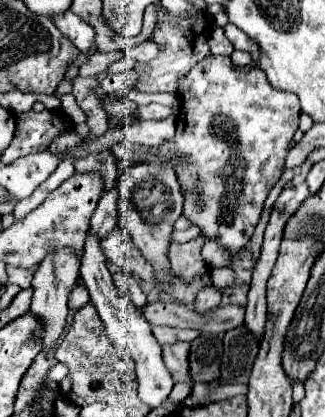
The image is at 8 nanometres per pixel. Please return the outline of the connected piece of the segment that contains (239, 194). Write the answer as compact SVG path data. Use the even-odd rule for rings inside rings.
M210 55L204 59L204 63L198 63L184 77L178 93L182 97L182 105L176 117L176 135L170 139L170 143L162 143L148 151L136 150L127 158L131 164L135 164L140 163L147 153L164 159L180 157L176 163L176 177L184 195L184 217L188 217L192 225L200 227L204 241L216 241L220 247L238 257L254 233L270 189L282 175L288 145L298 129L300 101L290 91L274 89L260 67L252 67L248 73L238 73L234 71L230 57L220 55Z

